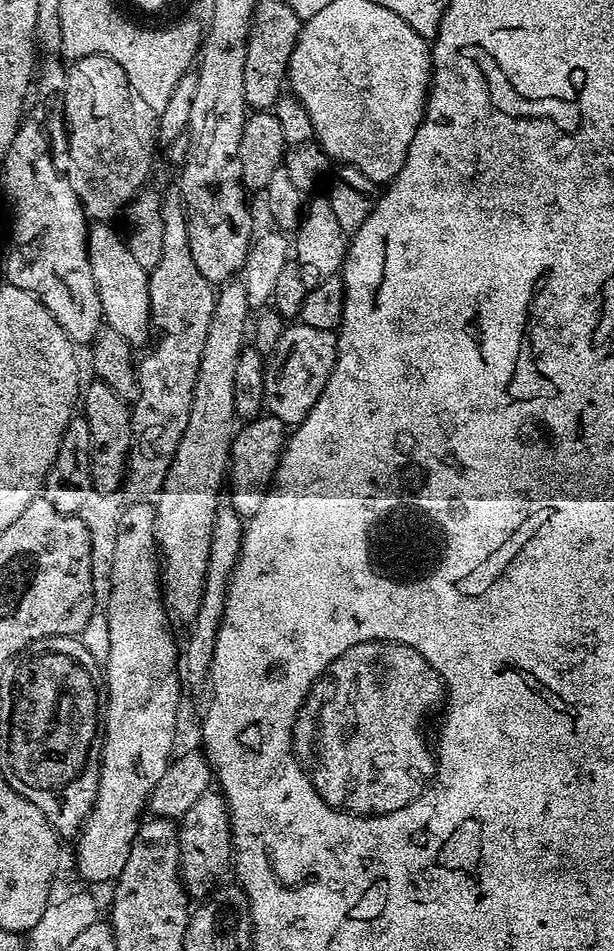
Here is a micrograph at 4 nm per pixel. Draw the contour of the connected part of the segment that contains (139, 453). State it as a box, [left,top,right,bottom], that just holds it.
[126,191,217,498]

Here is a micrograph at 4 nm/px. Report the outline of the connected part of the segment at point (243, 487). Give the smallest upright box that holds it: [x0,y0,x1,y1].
[230,414,286,518]

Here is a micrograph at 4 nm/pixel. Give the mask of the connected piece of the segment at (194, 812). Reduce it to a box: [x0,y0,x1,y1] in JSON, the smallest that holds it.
[178,790,234,902]

